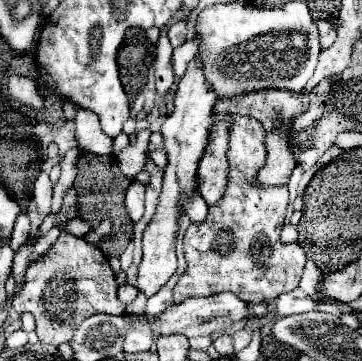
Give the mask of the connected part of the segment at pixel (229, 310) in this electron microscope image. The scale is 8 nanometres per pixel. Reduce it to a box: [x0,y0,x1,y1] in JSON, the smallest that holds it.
[156,292,246,338]

